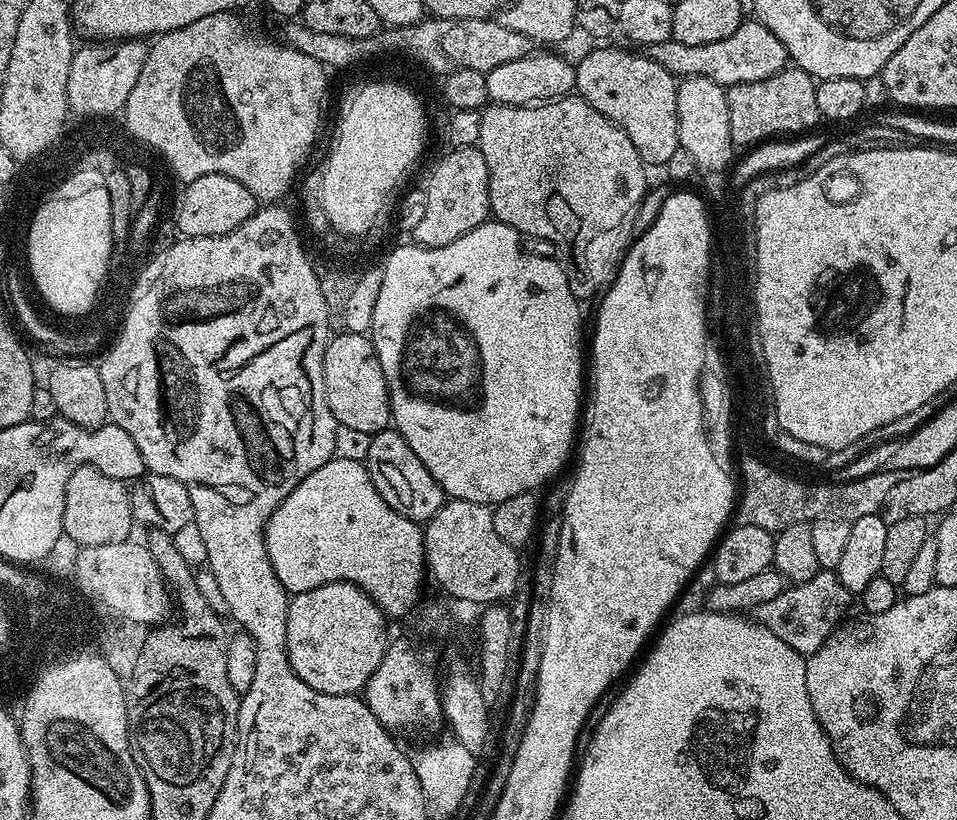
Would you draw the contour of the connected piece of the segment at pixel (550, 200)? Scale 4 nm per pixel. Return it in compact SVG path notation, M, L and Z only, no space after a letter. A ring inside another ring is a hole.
M575 95L531 106L489 103L480 117L482 130L478 133L478 147L482 158L486 158L488 207L495 219L509 224L521 237L533 236L548 246L560 234L572 242L580 230L597 237L618 226L645 196L650 181L644 177L646 165L638 150L634 150L634 142L626 138L614 121L598 114L594 106Z

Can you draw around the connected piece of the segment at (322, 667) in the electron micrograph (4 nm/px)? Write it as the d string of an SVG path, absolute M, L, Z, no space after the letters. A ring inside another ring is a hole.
M334 582L295 593L288 601L286 618L286 646L294 674L322 694L359 693L388 649L390 637L384 623L384 611L353 584Z

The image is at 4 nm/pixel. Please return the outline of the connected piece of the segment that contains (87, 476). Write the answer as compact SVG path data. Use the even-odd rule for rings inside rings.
M83 464L74 474L70 474L70 482L66 482L66 498L64 499L64 536L72 539L76 546L106 546L106 542L122 542L133 535L132 498L129 489L124 488L120 480L107 476L104 468L95 468Z

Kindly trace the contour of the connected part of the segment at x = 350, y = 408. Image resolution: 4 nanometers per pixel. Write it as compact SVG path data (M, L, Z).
M341 331L341 336L333 335L324 351L324 389L330 414L334 414L339 426L351 426L354 430L366 430L370 433L380 432L389 427L392 407L388 397L388 383L382 374L382 366L376 357L371 339L363 332Z

